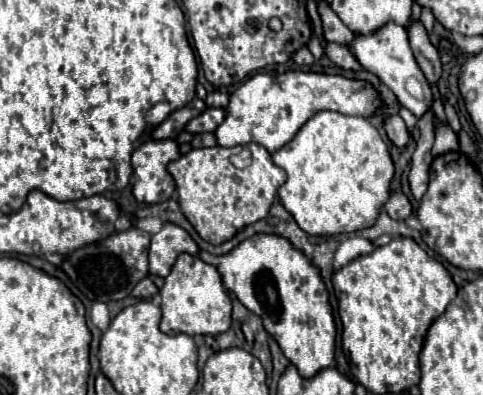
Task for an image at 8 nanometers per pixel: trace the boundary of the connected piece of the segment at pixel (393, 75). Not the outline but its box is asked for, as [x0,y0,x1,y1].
[348,22,432,118]

